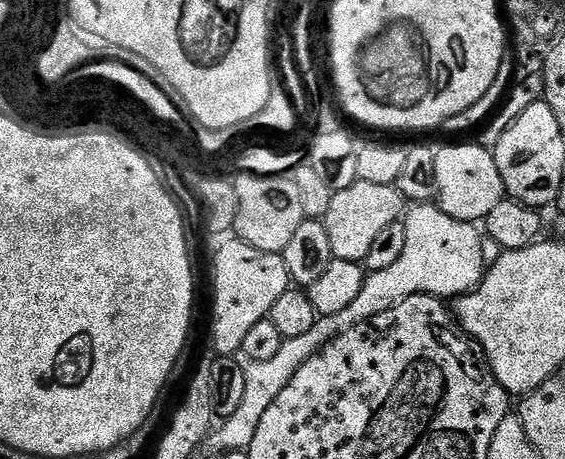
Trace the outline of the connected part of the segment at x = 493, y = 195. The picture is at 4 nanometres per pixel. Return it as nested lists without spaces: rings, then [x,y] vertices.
[[[443,146],[435,150],[437,184],[435,198],[440,210],[453,220],[482,223],[505,200],[501,172],[497,172],[495,155],[483,146]]]

